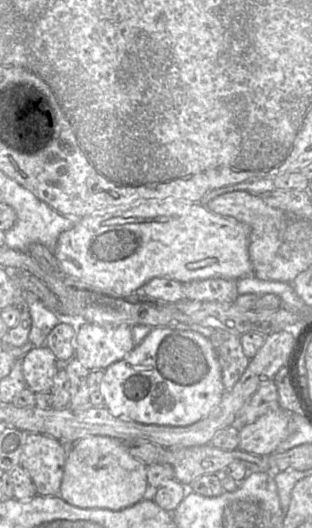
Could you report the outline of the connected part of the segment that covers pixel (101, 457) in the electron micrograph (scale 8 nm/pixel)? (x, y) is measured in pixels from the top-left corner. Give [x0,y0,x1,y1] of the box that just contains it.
[59,435,150,510]

